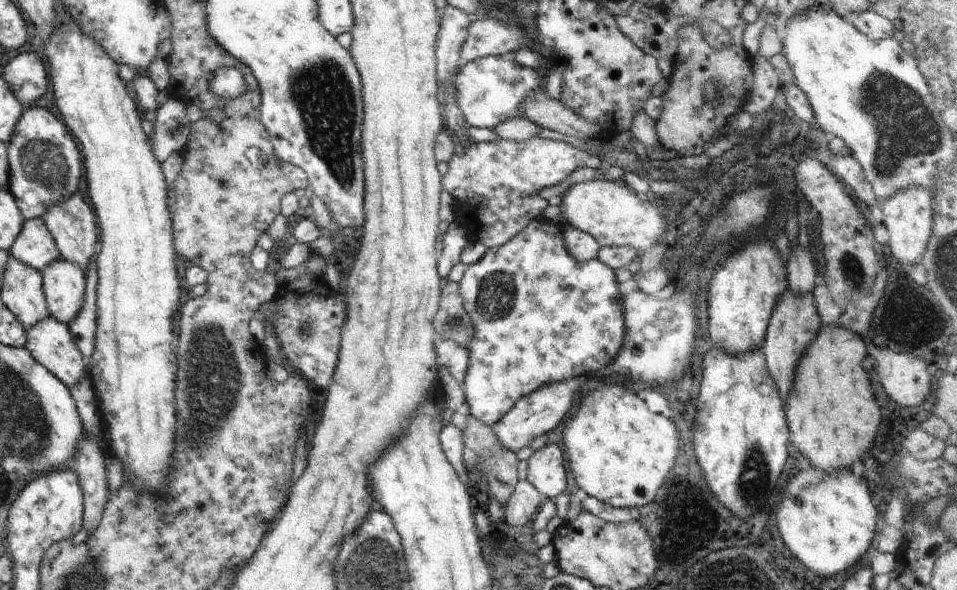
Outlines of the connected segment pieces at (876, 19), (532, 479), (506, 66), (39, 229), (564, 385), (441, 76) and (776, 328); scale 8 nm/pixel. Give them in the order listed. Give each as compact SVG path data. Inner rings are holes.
M871 10L848 12L845 20L850 22L858 32L862 32L862 34L870 38L870 40L880 41L894 39L896 30L893 22Z
M556 444L536 450L528 460L527 482L549 500L563 494L568 486L564 456Z
M490 55L464 64L458 70L454 84L458 108L464 114L467 126L492 130L508 118L520 118L520 106L530 92L542 90L543 82L535 69L520 66L508 56Z
M43 218L23 220L22 230L11 244L9 254L24 262L26 266L38 270L40 274L50 262L60 260L60 252Z
M576 378L564 380L564 382L550 382L544 384L544 388L538 388L530 392L528 396L520 398L512 409L496 424L492 424L494 436L500 440L500 444L510 452L518 452L520 449L530 446L530 442L543 434L547 434L560 426L564 415L569 412L572 398L576 396Z
M446 5L440 10L439 32L436 36L437 80L442 82L442 92L450 88L452 74L460 64L460 50L468 36L468 26L472 18L464 12Z
M788 289L780 294L780 298L772 310L772 316L770 316L763 348L760 350L766 360L766 370L772 376L772 380L780 392L780 398L785 403L788 394L790 394L792 382L794 382L794 370L796 370L798 362L802 360L806 346L816 338L816 334L822 325L820 316L814 308L812 296L812 294L804 294L798 298L794 292L790 292Z

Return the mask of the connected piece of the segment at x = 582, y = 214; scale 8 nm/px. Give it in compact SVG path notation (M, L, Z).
M601 179L574 184L556 205L560 206L565 223L590 234L600 247L630 246L636 252L645 253L662 242L664 232L671 227L655 204L642 202L622 181Z

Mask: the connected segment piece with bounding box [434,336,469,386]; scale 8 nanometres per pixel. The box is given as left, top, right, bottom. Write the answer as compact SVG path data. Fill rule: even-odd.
M442 336L434 339L435 354L437 354L437 364L448 369L448 372L455 378L461 386L466 378L468 370L469 353L466 349L460 348L454 340L446 340Z

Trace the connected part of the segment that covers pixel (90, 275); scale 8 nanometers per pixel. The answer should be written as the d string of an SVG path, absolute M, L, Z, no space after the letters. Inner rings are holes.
M97 254L88 266L85 274L85 294L82 310L78 318L74 318L67 328L73 337L73 342L78 346L78 350L88 359L94 352L96 333L96 286L98 284Z

